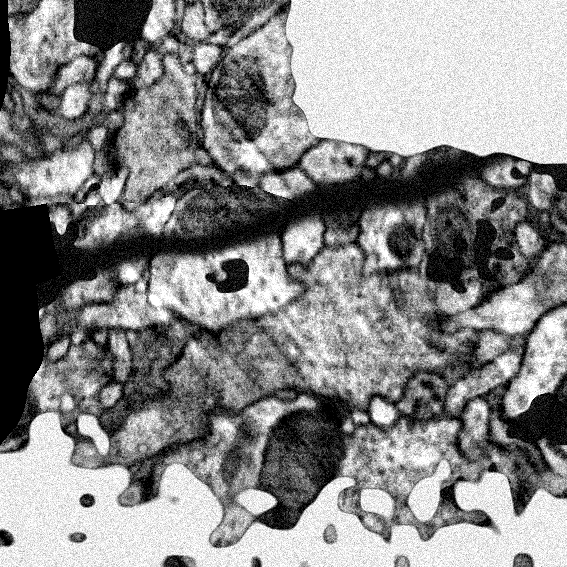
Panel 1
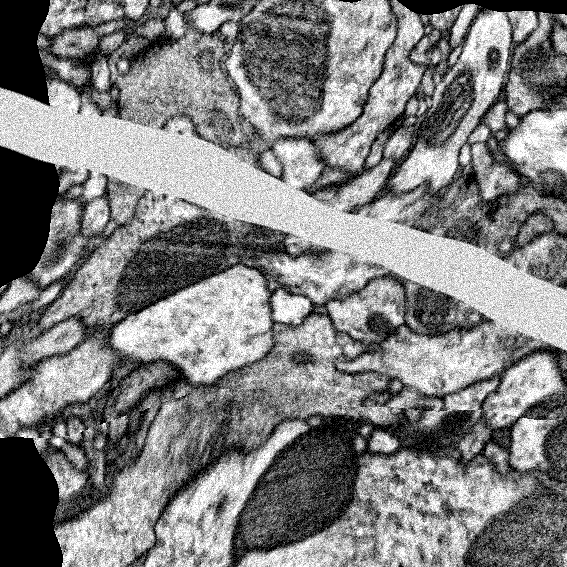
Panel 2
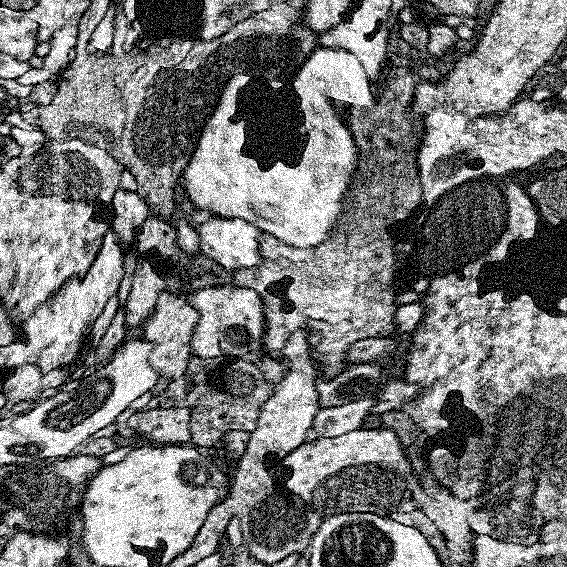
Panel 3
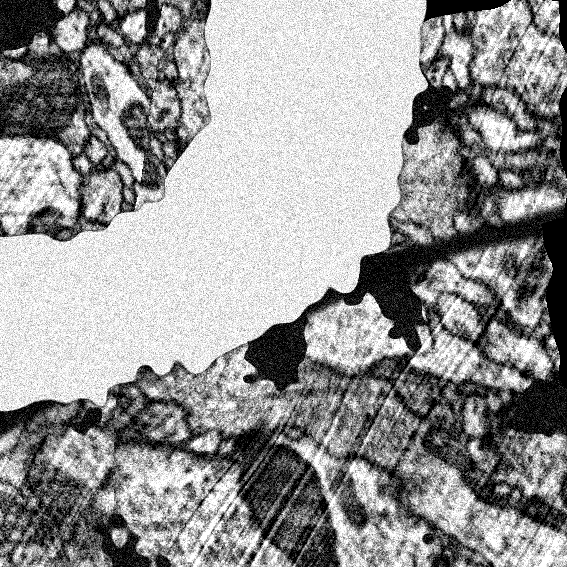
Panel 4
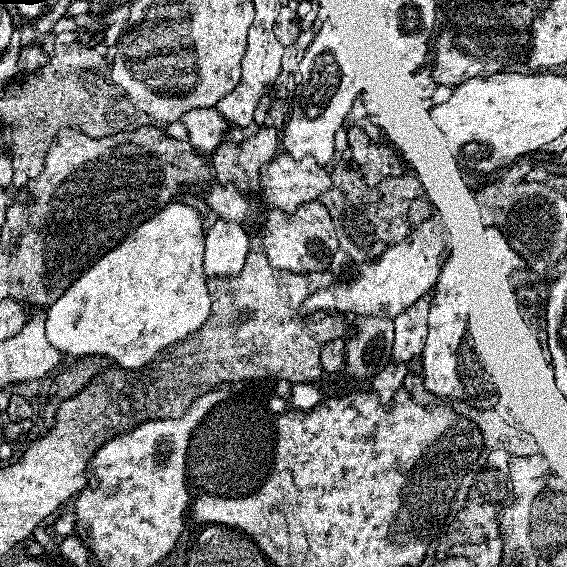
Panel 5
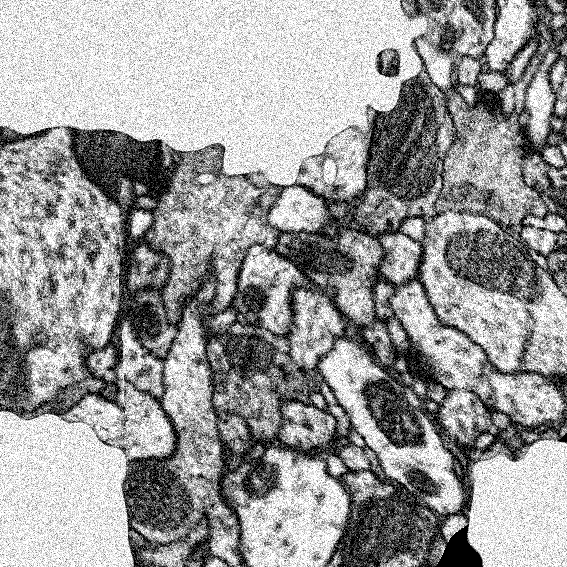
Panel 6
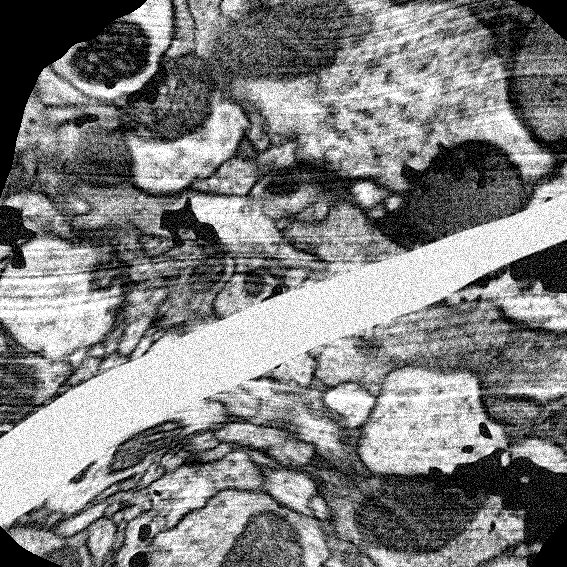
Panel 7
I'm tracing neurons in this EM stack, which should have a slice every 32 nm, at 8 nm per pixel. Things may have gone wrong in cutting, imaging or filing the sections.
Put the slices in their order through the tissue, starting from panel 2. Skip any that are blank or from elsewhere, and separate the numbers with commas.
2, 7, 5, 3, 6, 4, 1

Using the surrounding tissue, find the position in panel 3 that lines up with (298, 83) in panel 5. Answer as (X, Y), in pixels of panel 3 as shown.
(77, 383)

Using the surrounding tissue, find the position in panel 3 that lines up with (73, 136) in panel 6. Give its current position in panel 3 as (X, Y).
(509, 213)

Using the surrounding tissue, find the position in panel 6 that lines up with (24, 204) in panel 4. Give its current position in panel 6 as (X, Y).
(268, 512)

